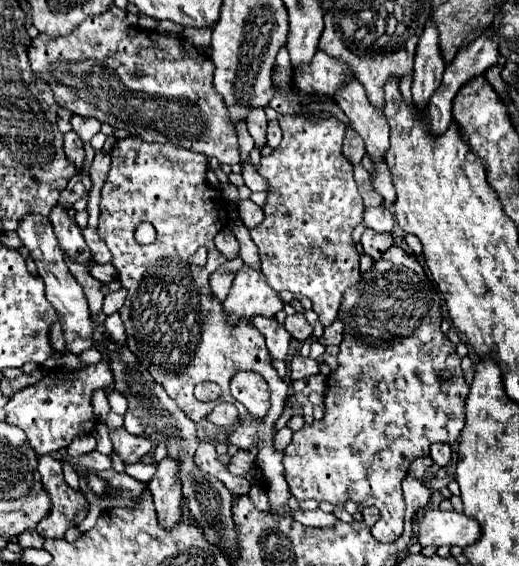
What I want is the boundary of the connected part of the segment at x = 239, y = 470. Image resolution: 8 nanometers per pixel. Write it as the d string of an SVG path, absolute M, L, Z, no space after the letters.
M239 450L227 464L227 470L235 476L245 476L255 464L255 454L255 450Z

